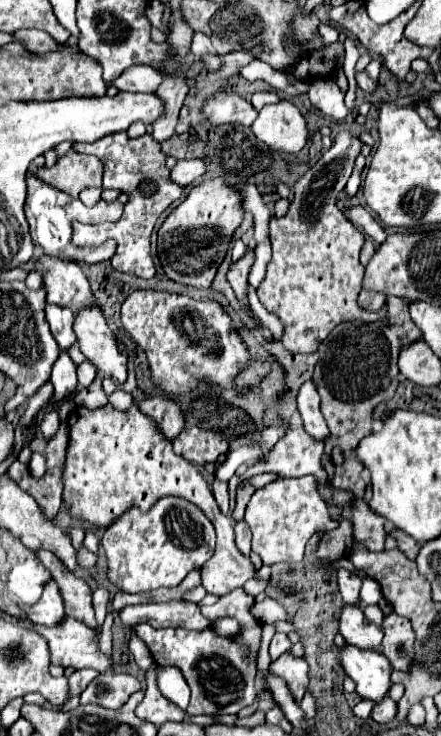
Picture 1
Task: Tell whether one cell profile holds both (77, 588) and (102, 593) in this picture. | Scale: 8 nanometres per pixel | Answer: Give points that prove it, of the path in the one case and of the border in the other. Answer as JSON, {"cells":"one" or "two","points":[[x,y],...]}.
{"cells":"two","points":[[93,591],[93,606],[95,609],[95,616],[98,625],[100,626]]}

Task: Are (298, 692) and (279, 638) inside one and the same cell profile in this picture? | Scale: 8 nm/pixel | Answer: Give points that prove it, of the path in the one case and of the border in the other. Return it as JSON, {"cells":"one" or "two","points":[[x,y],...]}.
{"cells":"two","points":[[273,662],[276,661],[276,659],[278,659],[280,655],[290,652]]}

